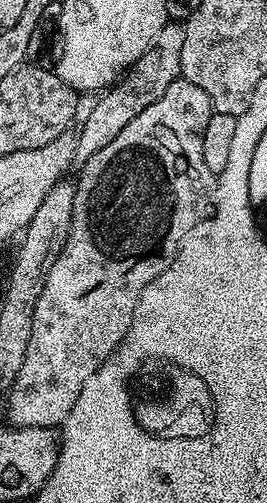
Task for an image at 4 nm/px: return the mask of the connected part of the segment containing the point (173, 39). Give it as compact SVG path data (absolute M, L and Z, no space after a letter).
M166 23L160 34L156 34L152 46L148 46L148 50L144 50L144 54L136 58L136 62L126 69L121 79L111 84L95 99L92 114L88 114L88 122L80 125L76 132L78 141L73 158L75 165L85 164L88 158L92 158L92 154L104 150L104 146L108 146L108 142L112 142L112 138L116 138L116 134L120 134L120 130L124 130L124 126L132 122L132 118L148 110L152 102L160 102L160 98L164 98L168 86L179 80L182 74L180 54L184 51L185 33L185 23Z

